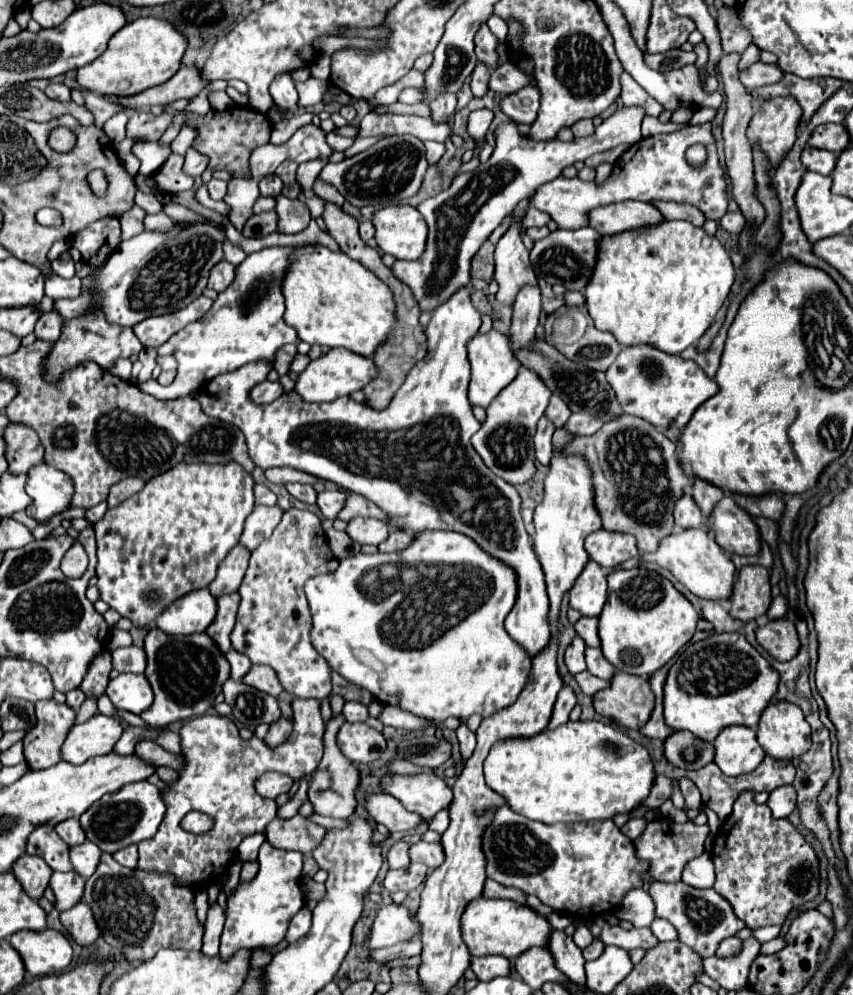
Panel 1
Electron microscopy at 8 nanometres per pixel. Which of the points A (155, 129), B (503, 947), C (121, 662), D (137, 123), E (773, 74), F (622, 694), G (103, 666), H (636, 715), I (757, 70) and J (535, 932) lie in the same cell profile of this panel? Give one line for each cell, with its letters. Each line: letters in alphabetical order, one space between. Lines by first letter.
A D
B J
C
E I
F H
G

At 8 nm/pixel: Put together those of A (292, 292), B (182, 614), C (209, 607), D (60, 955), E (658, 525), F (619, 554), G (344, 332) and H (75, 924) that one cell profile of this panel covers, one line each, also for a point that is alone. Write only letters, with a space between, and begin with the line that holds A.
A G
B C
D
E
F
H

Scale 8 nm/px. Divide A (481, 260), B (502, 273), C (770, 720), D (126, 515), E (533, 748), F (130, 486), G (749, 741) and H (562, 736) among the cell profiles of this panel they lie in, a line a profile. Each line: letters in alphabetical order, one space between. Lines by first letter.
A
B
C
D
E H
F
G

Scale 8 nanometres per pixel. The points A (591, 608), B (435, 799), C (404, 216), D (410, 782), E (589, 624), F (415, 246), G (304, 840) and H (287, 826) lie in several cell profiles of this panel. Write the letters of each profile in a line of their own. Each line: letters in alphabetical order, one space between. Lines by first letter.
A
B D
C F
E
G H

